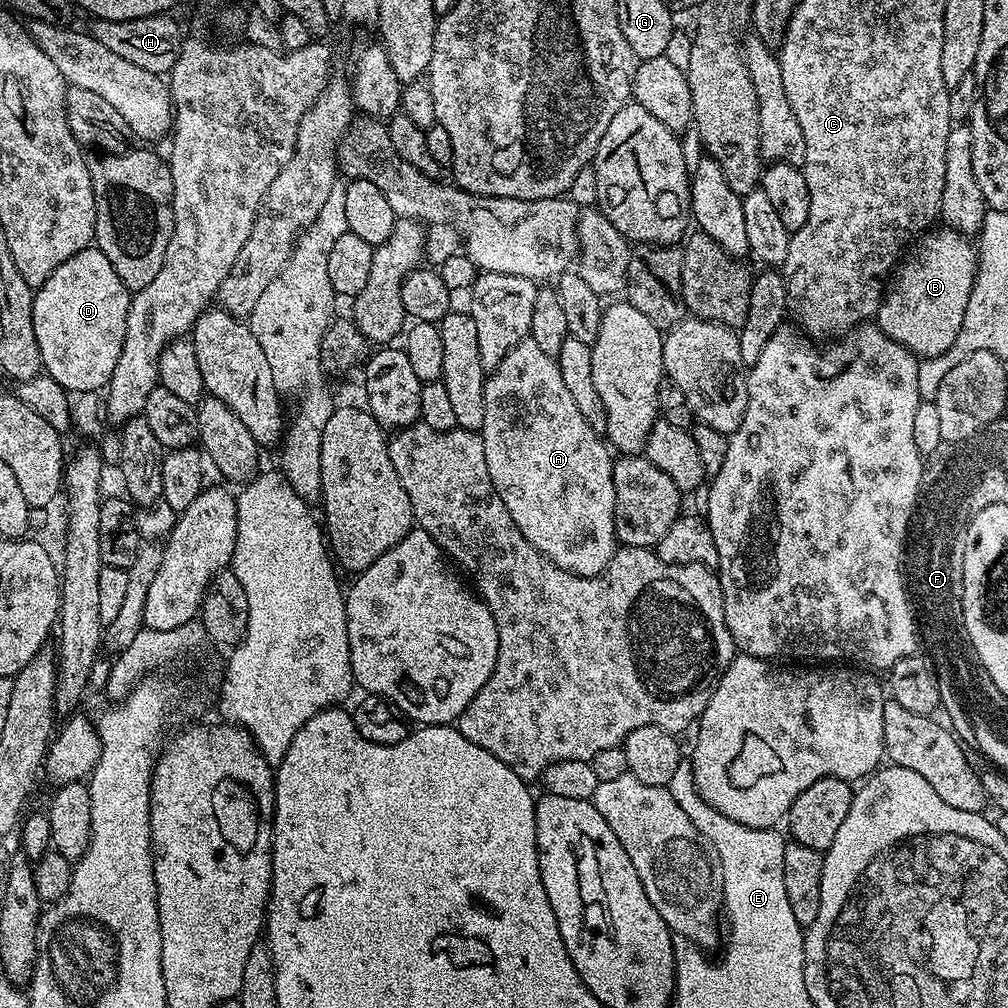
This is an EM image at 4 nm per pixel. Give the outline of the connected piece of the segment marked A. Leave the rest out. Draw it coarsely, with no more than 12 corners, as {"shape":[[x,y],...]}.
{"shape":[[556,357],[485,379],[486,470],[562,570],[618,547],[614,456]]}

